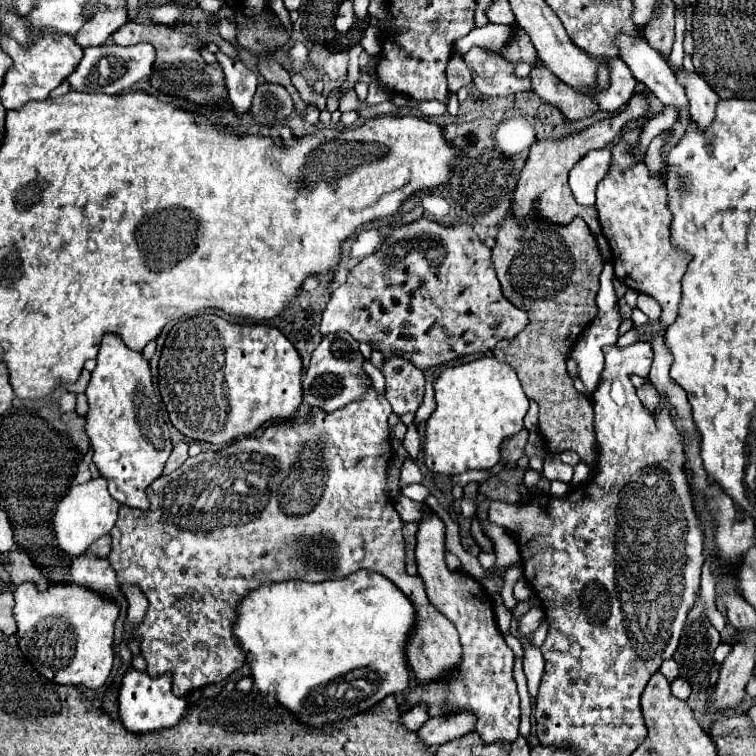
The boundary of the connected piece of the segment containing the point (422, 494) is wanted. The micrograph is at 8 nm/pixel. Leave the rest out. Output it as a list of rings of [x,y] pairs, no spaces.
[[[410,484],[401,489],[401,493],[416,502],[424,502],[430,491],[422,484]]]

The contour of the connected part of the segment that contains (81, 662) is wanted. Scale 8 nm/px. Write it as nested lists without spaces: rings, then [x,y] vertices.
[[[33,583],[15,591],[13,617],[17,621],[19,647],[33,667],[53,683],[75,683],[83,689],[99,689],[113,667],[113,629],[117,607],[97,599],[75,583],[53,585],[39,593]]]

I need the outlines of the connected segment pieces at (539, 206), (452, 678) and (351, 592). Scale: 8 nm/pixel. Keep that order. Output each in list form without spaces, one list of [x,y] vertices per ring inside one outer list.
[[[635,93],[629,103],[625,105],[625,109],[617,115],[611,115],[603,121],[597,121],[577,133],[571,133],[567,137],[559,137],[559,139],[543,139],[543,141],[535,141],[531,147],[529,147],[529,159],[521,171],[521,177],[519,177],[519,183],[517,183],[517,189],[515,189],[515,205],[513,205],[513,213],[517,215],[517,219],[525,219],[529,213],[535,213],[537,217],[543,217],[543,219],[549,219],[553,223],[569,223],[573,217],[581,217],[589,229],[597,235],[601,233],[601,227],[599,227],[599,219],[597,219],[597,209],[589,209],[589,207],[583,207],[579,205],[571,191],[569,191],[569,185],[567,185],[567,177],[569,177],[569,171],[573,169],[573,165],[585,155],[589,153],[591,149],[601,149],[601,147],[607,147],[609,143],[613,143],[619,133],[623,131],[623,127],[629,123],[629,121],[637,121],[637,119],[643,119],[649,111],[649,101],[647,101],[647,95],[645,93]]]
[[[431,515],[431,517],[427,517],[419,523],[419,531],[417,531],[417,567],[419,567],[419,575],[425,581],[429,601],[459,631],[463,655],[461,655],[461,663],[453,671],[445,673],[441,679],[435,679],[435,681],[429,681],[429,683],[415,683],[415,687],[407,695],[407,705],[409,707],[427,705],[429,717],[445,717],[445,715],[453,715],[461,709],[467,709],[477,717],[473,731],[481,737],[483,745],[513,743],[519,737],[519,733],[517,733],[517,729],[519,729],[519,693],[517,693],[517,685],[515,685],[515,679],[513,679],[515,655],[513,655],[511,647],[505,643],[503,633],[497,627],[493,601],[487,595],[485,587],[465,571],[449,571],[447,565],[445,565],[443,553],[445,553],[445,525],[437,515]]]
[[[361,569],[343,579],[321,583],[259,583],[237,607],[233,637],[237,647],[245,653],[253,685],[261,693],[275,693],[277,703],[305,727],[323,729],[325,725],[333,725],[371,709],[389,693],[399,693],[409,687],[405,641],[413,623],[415,609],[409,599],[387,577]]]

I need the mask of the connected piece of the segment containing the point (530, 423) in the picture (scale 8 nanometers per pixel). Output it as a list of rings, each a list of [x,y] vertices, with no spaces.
[[[531,401],[528,412],[524,417],[524,427],[528,431],[534,432],[537,430],[537,425],[538,425],[538,405],[534,401]]]

